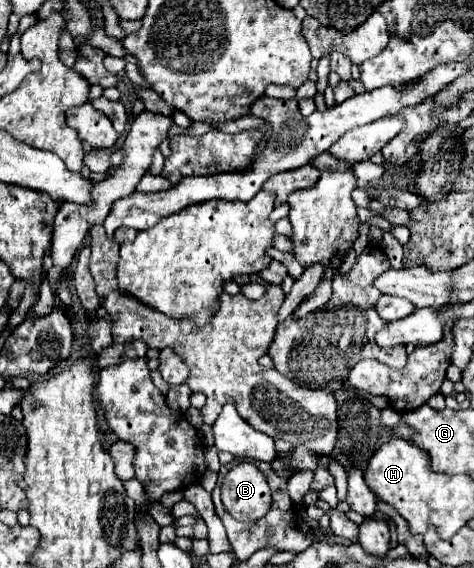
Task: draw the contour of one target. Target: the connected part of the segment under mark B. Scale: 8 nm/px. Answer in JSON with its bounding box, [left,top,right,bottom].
[222,464,272,522]

